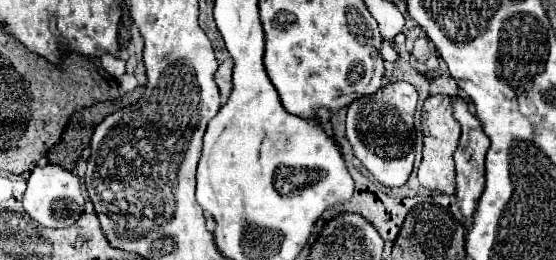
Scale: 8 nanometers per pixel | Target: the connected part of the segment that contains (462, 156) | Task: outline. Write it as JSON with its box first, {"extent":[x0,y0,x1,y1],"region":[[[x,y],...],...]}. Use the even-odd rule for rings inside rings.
{"extent":[454,100,490,220],"region":[[[470,100],[454,102],[454,116],[462,126],[462,136],[460,136],[458,148],[454,152],[454,160],[456,160],[456,200],[458,200],[458,208],[460,208],[464,218],[472,220],[474,210],[476,210],[476,202],[480,200],[480,194],[484,192],[484,158],[486,158],[486,150],[490,146],[490,140],[486,138],[478,118],[474,118],[474,114],[468,112],[468,104],[470,104]]]}

